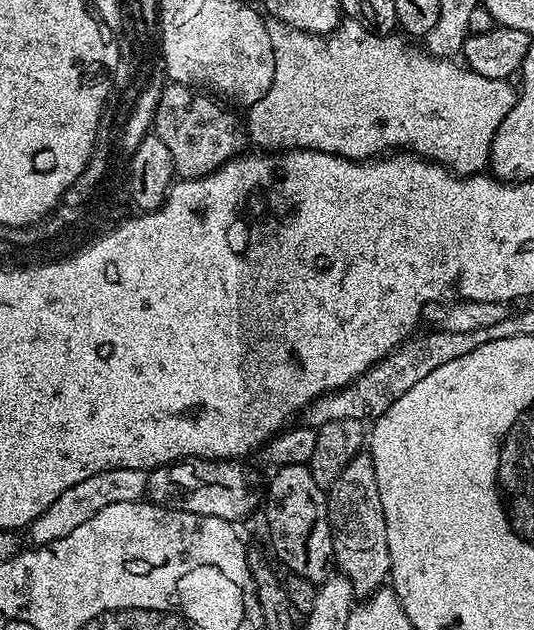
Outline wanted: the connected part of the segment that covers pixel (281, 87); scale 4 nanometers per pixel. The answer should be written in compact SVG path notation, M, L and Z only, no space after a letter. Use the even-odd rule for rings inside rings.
M345 18L338 24L334 32L324 36L311 32L301 32L297 28L288 27L280 22L269 24L269 37L271 38L271 50L275 54L275 78L271 78L271 90L259 98L248 109L247 136L250 141L262 144L262 149L292 150L294 148L316 148L319 152L334 152L336 156L346 156L349 160L367 160L380 157L390 150L405 150L416 154L418 157L445 165L446 168L457 174L477 174L489 163L489 147L503 122L503 118L512 110L517 101L518 89L512 88L509 80L496 80L495 78L483 78L470 72L468 67L454 62L449 58L431 56L420 47L412 48L400 35L378 34L369 31L359 22Z

